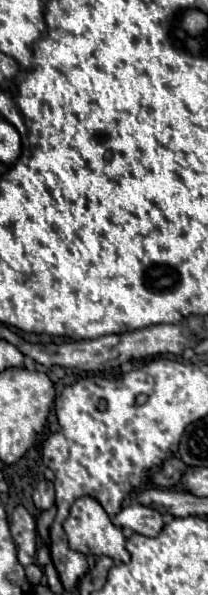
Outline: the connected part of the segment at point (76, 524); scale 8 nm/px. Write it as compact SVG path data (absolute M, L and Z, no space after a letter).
M81 496L75 500L75 504L71 506L71 514L65 520L65 530L67 530L69 544L73 550L91 552L91 556L111 556L117 562L129 560L129 552L125 550L125 536L121 528L109 520L103 506L91 496Z

